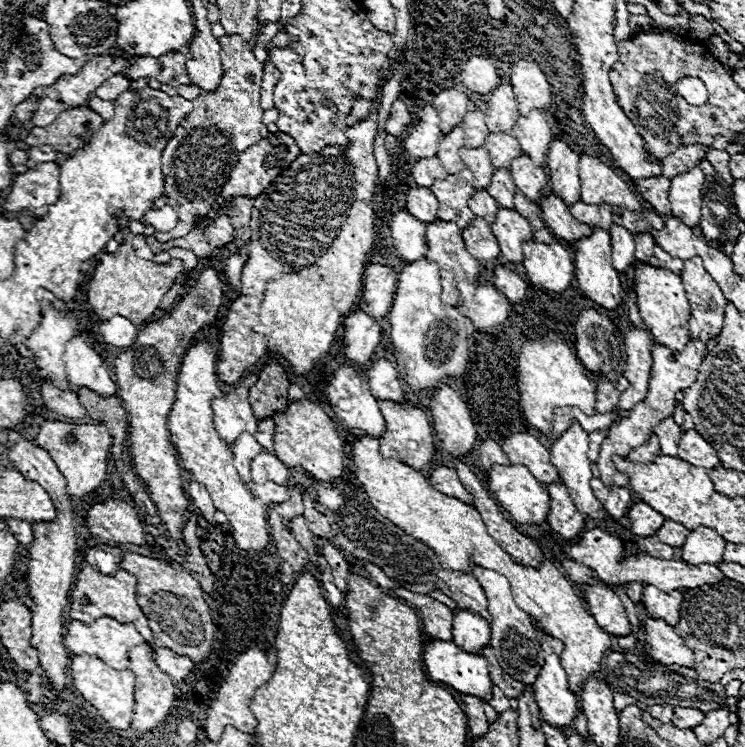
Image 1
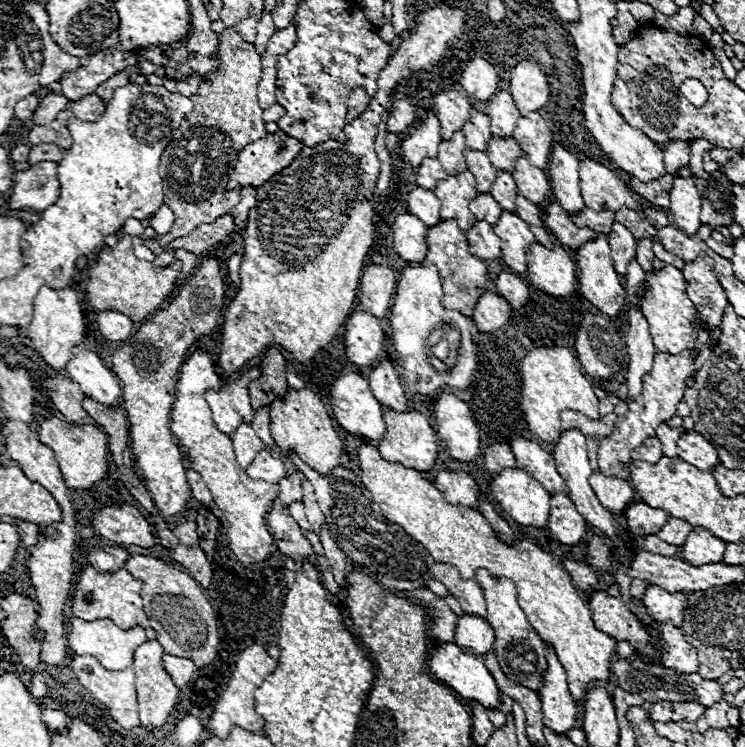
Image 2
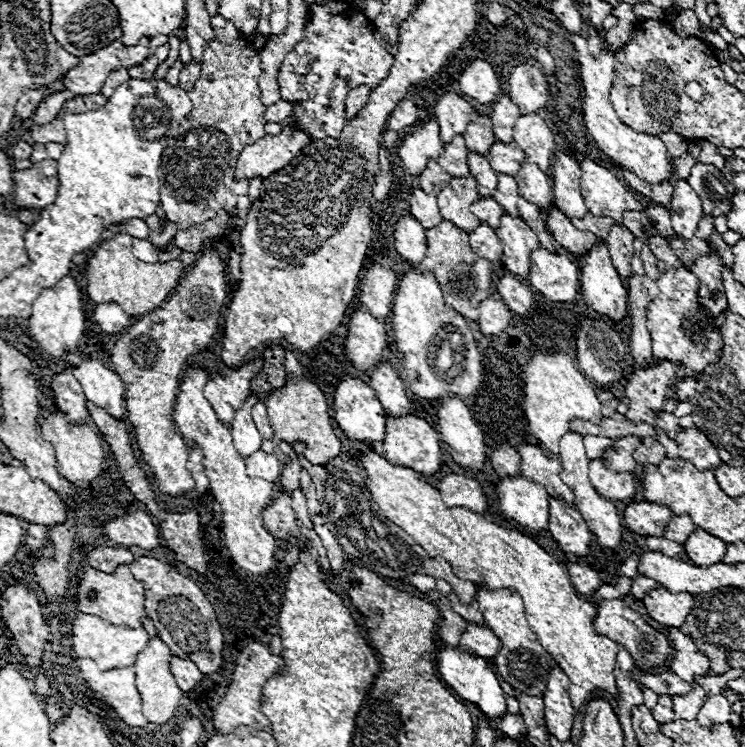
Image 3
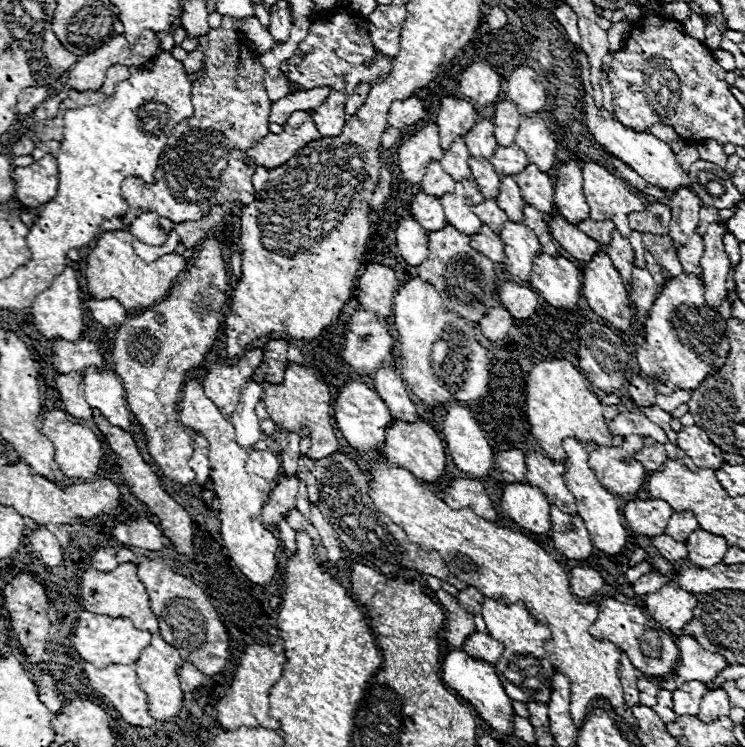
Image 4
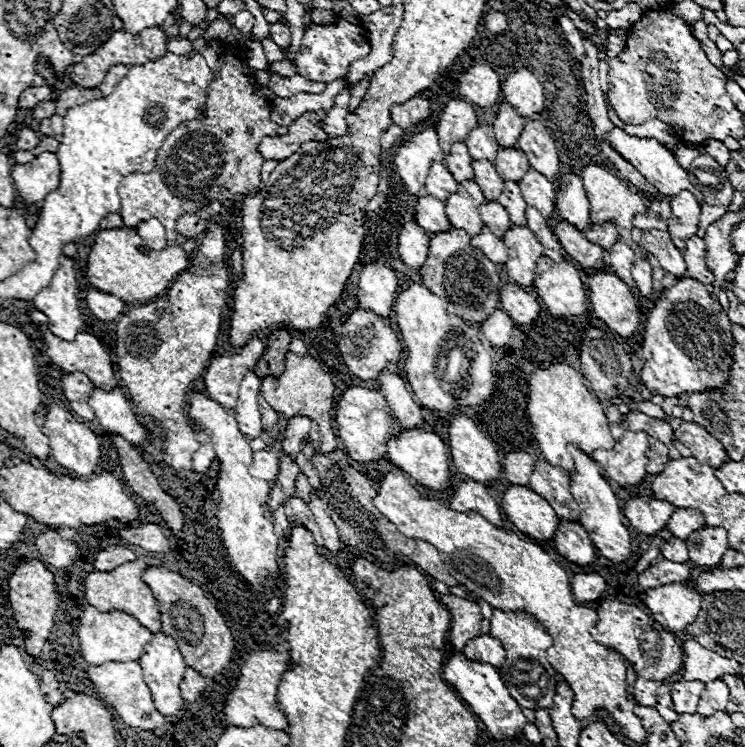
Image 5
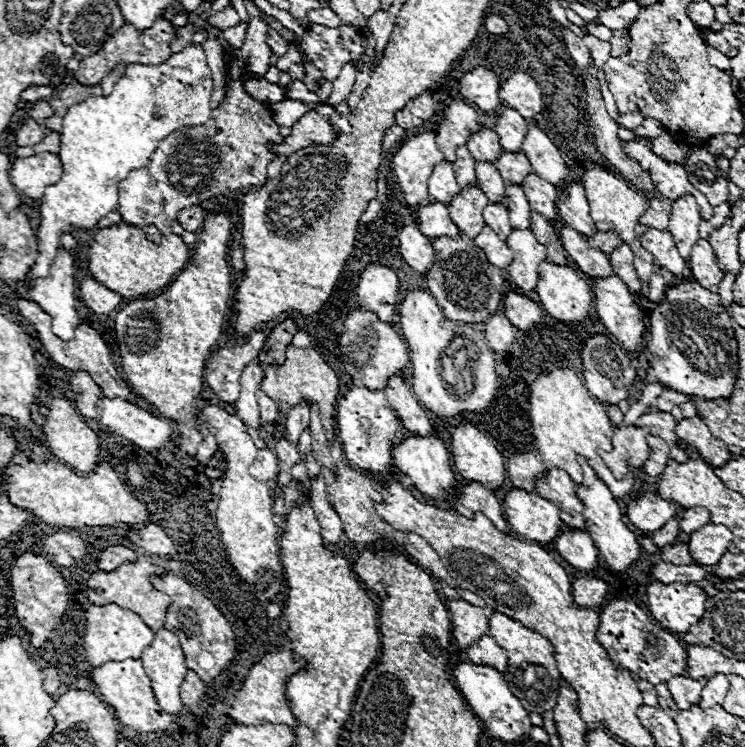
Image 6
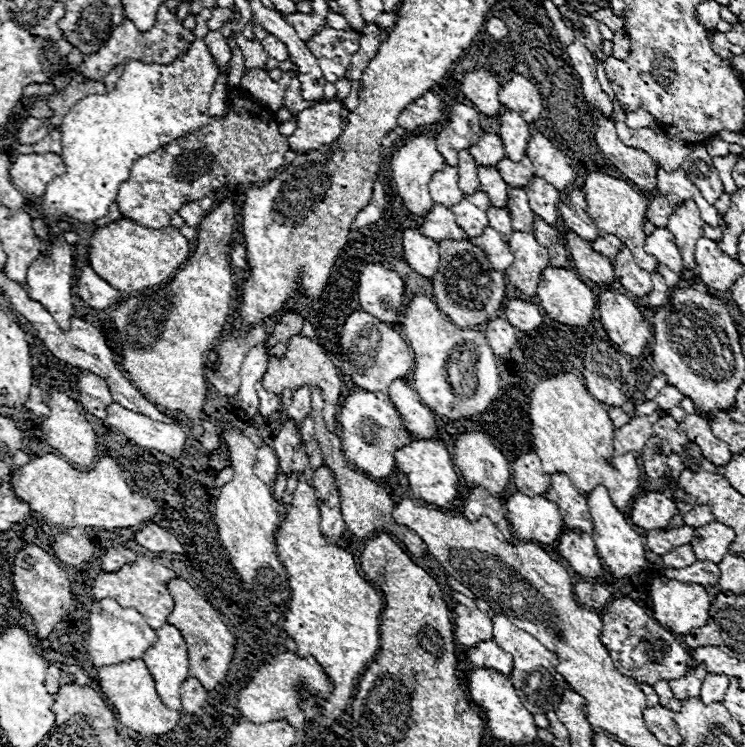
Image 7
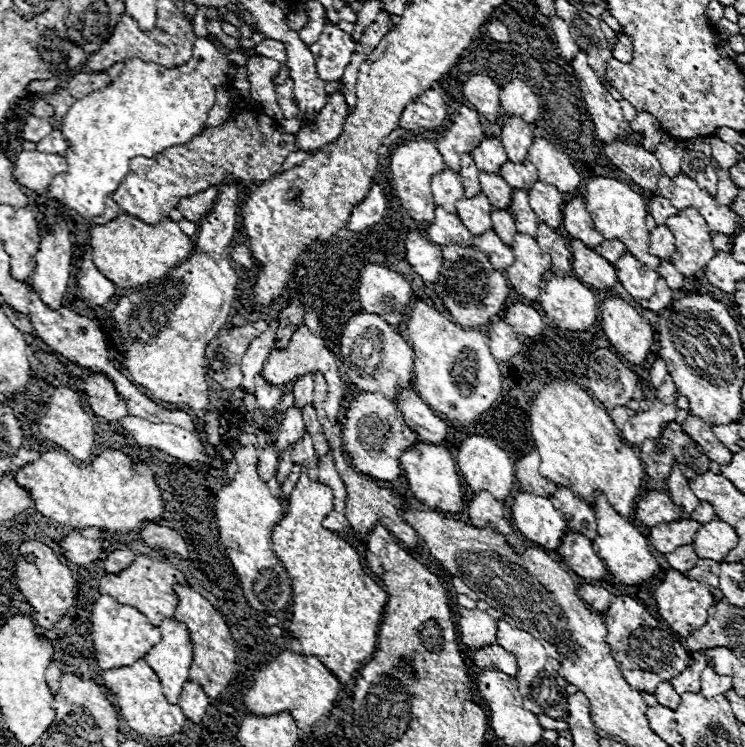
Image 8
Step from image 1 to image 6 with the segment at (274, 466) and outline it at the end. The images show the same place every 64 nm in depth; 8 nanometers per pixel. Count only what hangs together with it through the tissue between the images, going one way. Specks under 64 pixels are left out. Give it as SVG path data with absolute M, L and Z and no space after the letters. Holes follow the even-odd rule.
M262 448L262 450L258 450L258 460L250 466L249 472L259 480L272 482L272 480L276 478L276 474L278 474L278 468L276 468L276 454L274 454L274 450L270 450L270 448Z

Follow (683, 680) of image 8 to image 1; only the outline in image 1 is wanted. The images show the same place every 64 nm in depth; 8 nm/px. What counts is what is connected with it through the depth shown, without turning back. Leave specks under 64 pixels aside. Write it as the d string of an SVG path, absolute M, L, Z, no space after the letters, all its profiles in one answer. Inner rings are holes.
M676 706L674 708L674 726L686 730L686 728L696 728L700 722L704 720L704 714L700 710L694 710L694 708L680 708Z

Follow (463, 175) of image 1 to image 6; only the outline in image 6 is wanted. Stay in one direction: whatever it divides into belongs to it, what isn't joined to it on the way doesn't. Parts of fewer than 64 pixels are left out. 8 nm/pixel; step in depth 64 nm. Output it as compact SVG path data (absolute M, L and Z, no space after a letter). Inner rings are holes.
M466 186L460 190L460 194L452 198L452 202L446 208L454 224L458 224L460 230L464 230L470 238L474 238L486 226L482 216L482 208L486 204L488 198L478 186Z

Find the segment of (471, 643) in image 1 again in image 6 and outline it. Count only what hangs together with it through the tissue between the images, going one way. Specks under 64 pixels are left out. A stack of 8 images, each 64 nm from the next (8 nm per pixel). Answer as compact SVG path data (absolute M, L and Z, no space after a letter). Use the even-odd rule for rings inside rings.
M482 636L474 644L470 644L464 654L474 664L490 664L492 668L498 668L498 672L504 672L508 666L508 654L502 646L496 644L492 636Z

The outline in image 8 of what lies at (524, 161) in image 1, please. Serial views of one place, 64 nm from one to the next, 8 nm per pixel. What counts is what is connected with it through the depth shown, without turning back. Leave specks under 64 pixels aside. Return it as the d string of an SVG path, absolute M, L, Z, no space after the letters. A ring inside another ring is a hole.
M534 182L534 186L528 190L530 196L530 208L534 210L534 214L548 224L550 228L560 228L562 224L562 194L544 182Z

